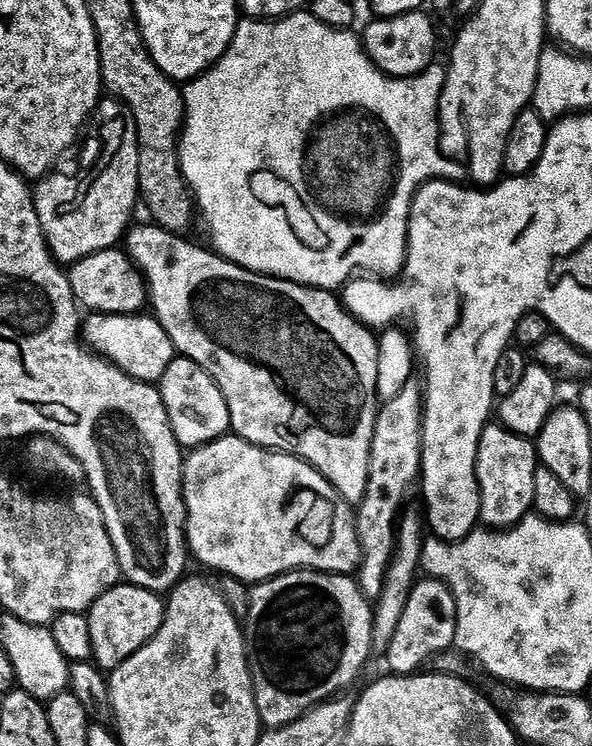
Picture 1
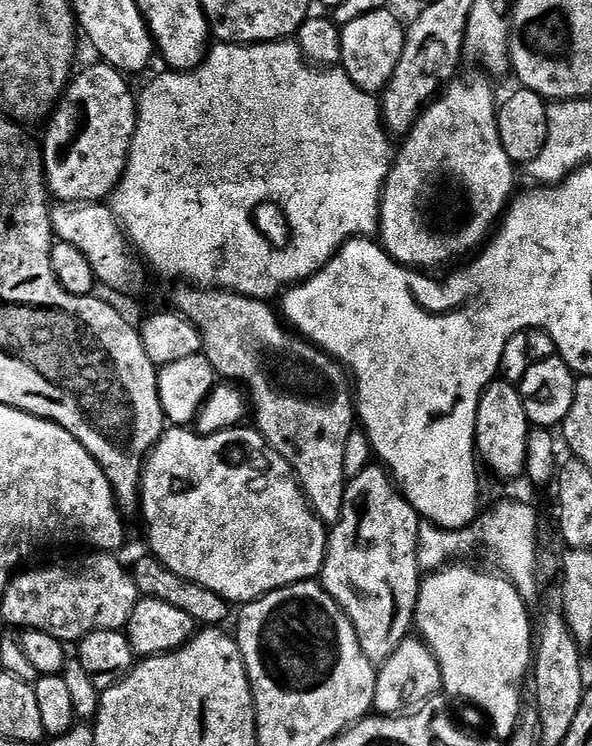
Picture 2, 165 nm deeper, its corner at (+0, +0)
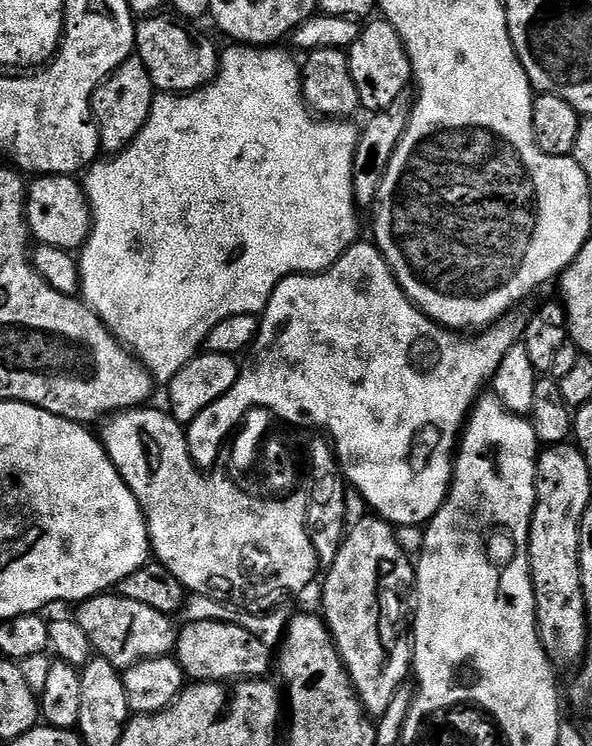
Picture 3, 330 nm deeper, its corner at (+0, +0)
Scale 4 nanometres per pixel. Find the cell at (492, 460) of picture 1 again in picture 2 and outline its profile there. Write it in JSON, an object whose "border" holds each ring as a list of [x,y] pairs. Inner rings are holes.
{"border":[[[497,378],[488,385],[482,394],[476,419],[476,450],[481,461],[484,460],[500,476],[525,475],[526,446],[530,425],[524,398],[519,387],[509,380]]]}

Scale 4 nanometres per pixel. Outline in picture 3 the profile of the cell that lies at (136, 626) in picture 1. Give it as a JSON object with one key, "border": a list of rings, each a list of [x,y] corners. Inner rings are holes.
{"border":[[[190,621],[176,633],[174,655],[182,666],[185,677],[192,682],[235,682],[237,680],[255,680],[269,675],[268,667],[273,667],[274,656],[269,645],[263,644],[260,637],[250,634],[241,624],[231,624],[226,621]]]}

